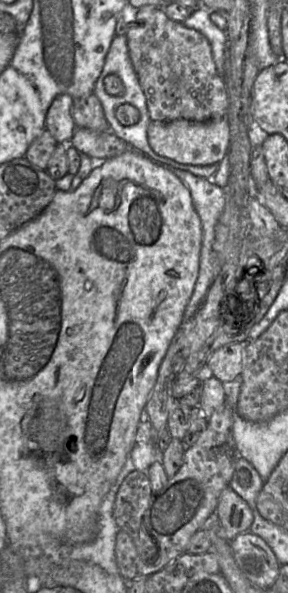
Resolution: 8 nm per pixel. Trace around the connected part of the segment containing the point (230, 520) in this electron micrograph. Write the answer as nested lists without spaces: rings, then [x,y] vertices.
[[[230,486],[221,493],[216,514],[223,528],[224,537],[229,541],[248,532],[253,522],[251,508]]]

